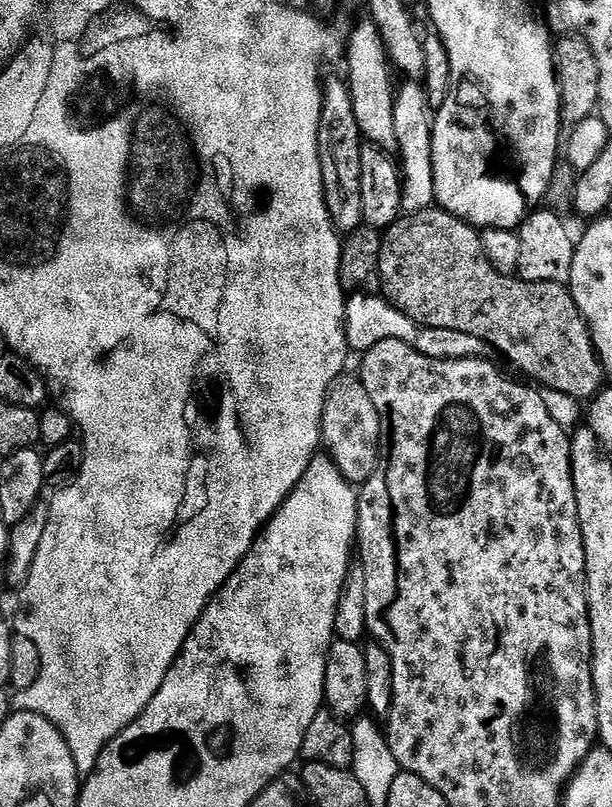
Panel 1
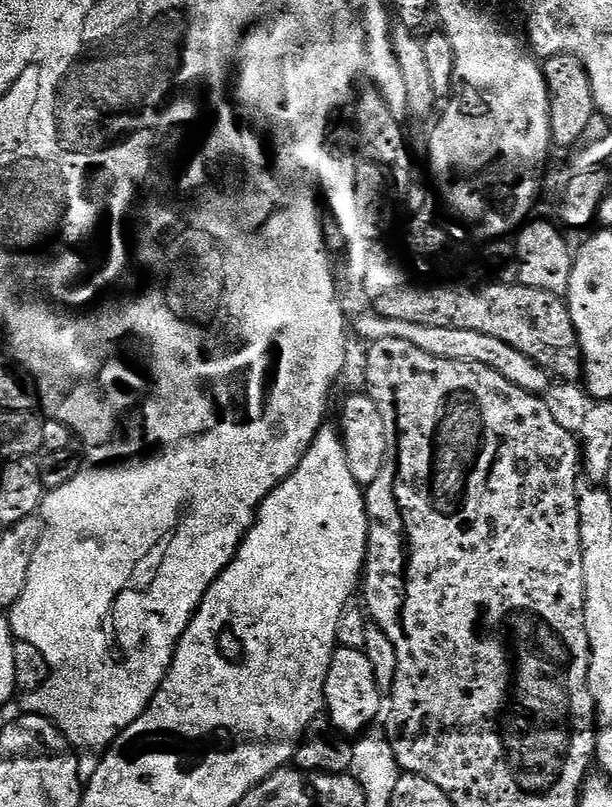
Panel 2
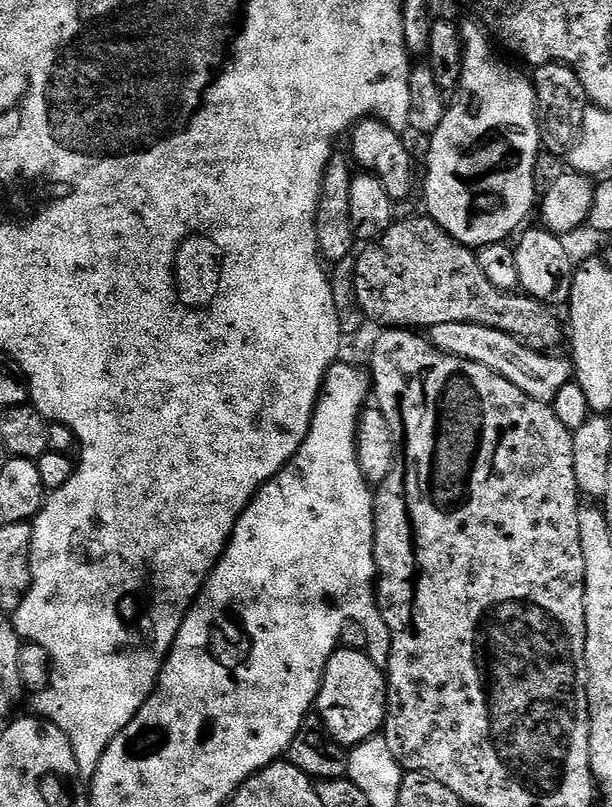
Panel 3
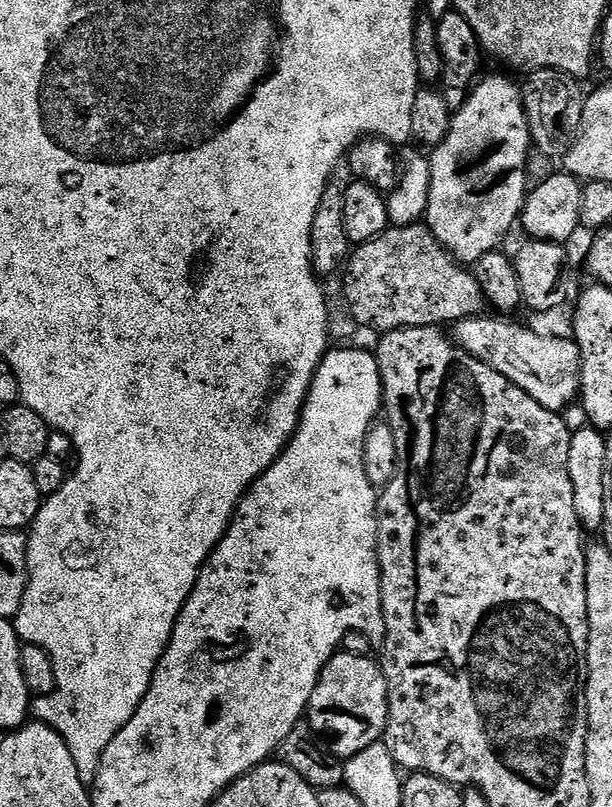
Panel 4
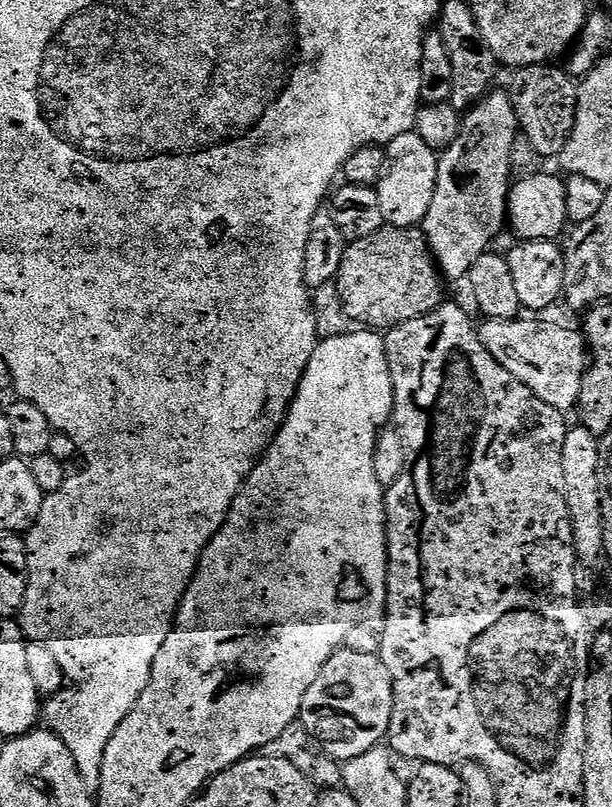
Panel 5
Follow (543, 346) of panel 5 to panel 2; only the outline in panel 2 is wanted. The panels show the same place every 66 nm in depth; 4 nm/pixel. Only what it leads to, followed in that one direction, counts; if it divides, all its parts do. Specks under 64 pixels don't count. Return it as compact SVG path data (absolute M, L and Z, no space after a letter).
M368 310L357 315L354 320L354 332L364 339L364 342L373 344L382 338L402 338L406 342L414 342L418 350L426 350L426 354L434 354L434 358L446 358L454 362L470 362L481 364L514 382L527 392L544 394L550 385L550 377L545 368L538 366L526 354L518 354L514 346L506 346L498 338L490 338L490 334L478 334L475 330L450 330L450 326L418 326L414 322L398 322L385 316L380 316L375 310Z

